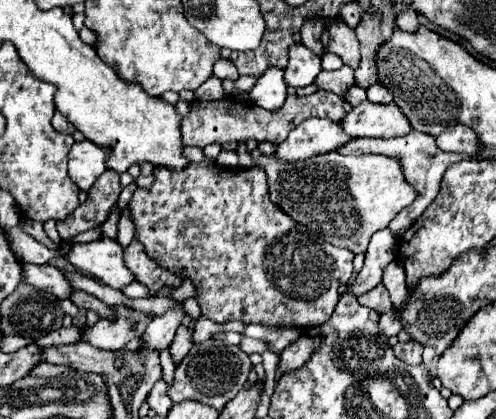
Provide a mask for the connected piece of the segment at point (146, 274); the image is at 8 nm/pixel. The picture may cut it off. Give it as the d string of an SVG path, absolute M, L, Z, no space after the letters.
M132 240L128 248L124 248L124 264L136 276L136 282L144 284L152 296L156 296L166 284L172 288L180 286L180 278L160 268L154 260L150 260L144 252L144 246L138 240Z

